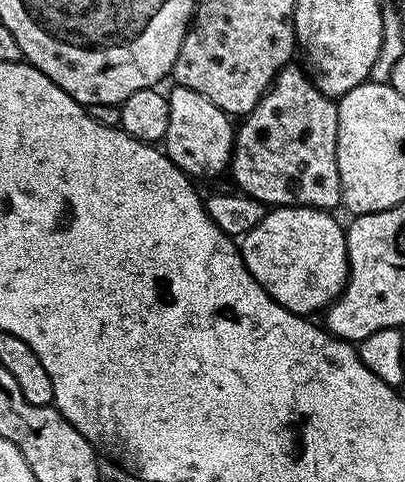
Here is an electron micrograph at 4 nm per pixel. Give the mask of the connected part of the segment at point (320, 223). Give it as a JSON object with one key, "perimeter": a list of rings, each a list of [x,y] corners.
{"perimeter":[[[277,207],[268,210],[267,216],[265,216],[248,235],[242,236],[241,250],[249,273],[253,273],[255,280],[257,280],[282,307],[289,309],[294,315],[311,317],[314,316],[314,311],[320,310],[319,312],[322,312],[343,294],[343,289],[347,286],[347,233],[344,224],[342,222],[339,224],[333,216],[334,214],[332,214],[331,211],[321,211],[317,207]]]}

